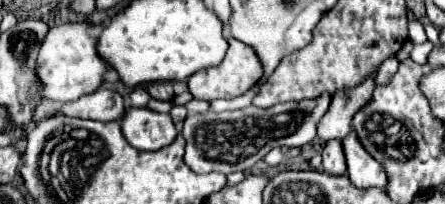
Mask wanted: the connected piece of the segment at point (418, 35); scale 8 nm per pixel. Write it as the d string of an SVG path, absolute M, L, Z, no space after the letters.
M419 19L409 21L409 41L413 41L413 43L425 43L427 41L427 35L425 35Z

